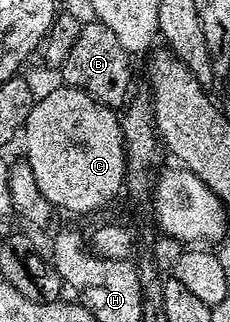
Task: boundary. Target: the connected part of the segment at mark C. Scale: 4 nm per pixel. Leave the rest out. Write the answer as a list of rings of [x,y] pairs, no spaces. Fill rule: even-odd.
[[[57,86],[54,92],[49,92],[45,97],[38,99],[34,103],[33,108],[29,111],[29,117],[25,120],[23,129],[23,140],[25,136],[25,154],[24,159],[29,162],[32,173],[35,174],[36,185],[42,191],[43,198],[47,200],[54,209],[65,212],[97,212],[100,208],[105,208],[120,192],[125,188],[125,143],[123,142],[123,134],[121,133],[121,121],[118,113],[114,109],[103,106],[99,102],[95,102],[95,98],[91,98],[87,94],[83,94],[74,88],[66,88]]]

